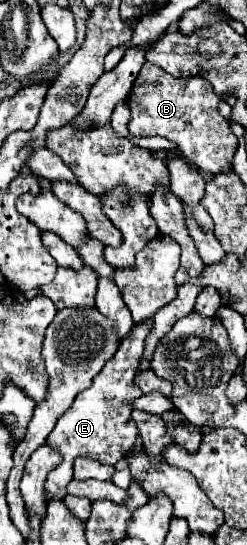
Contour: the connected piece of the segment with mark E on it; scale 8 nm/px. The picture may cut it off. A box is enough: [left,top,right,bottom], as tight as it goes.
[46,322,150,500]

